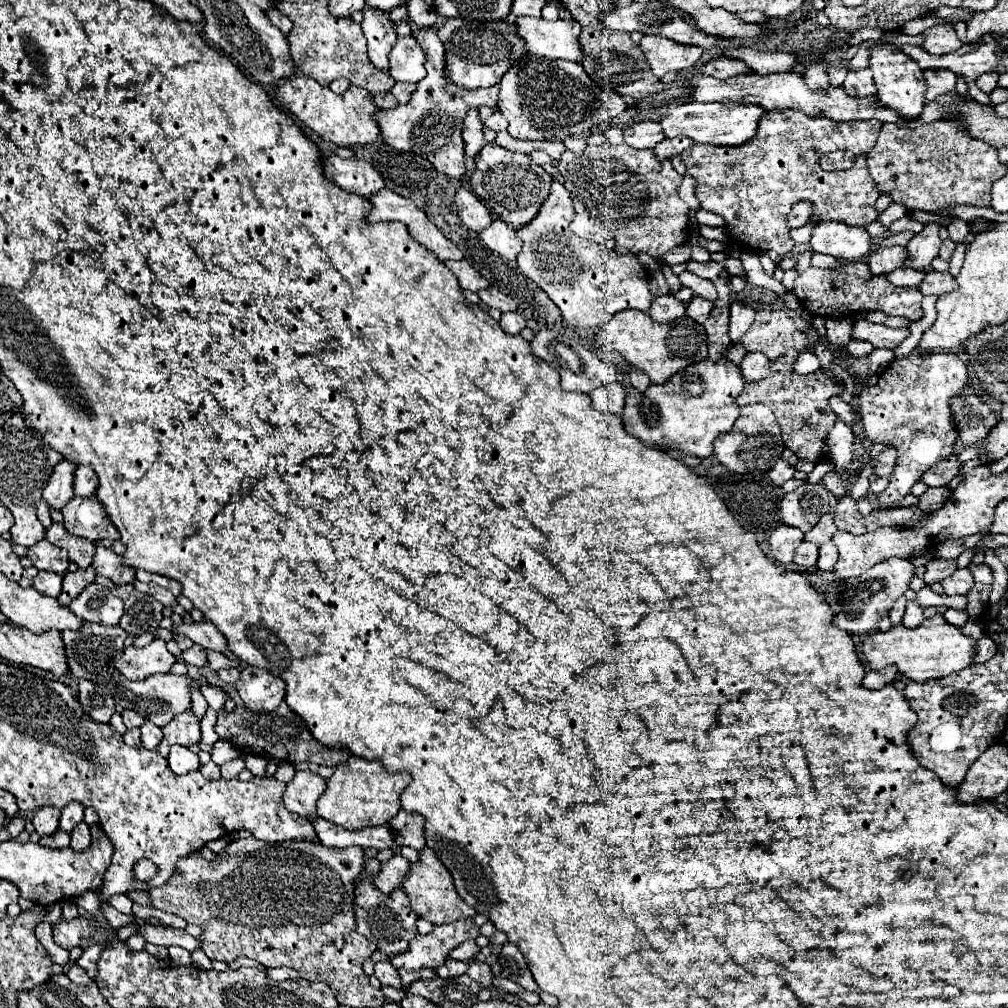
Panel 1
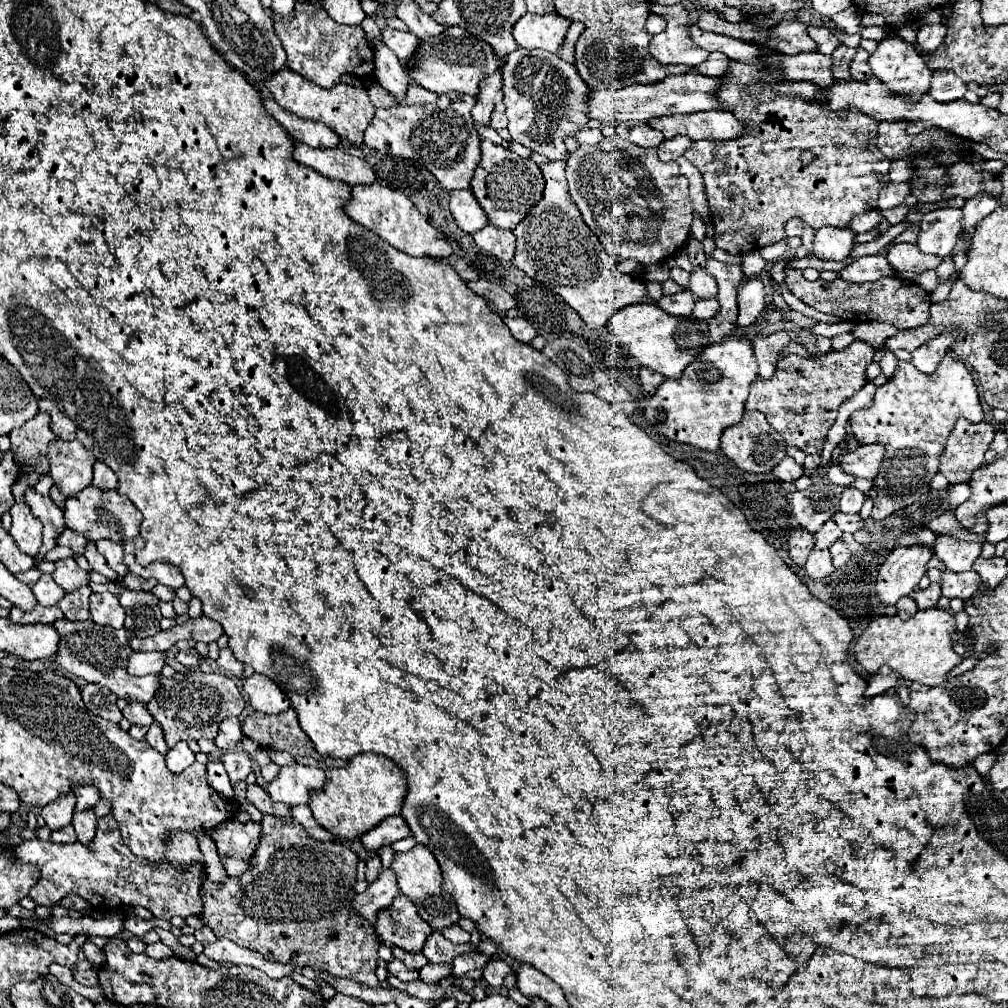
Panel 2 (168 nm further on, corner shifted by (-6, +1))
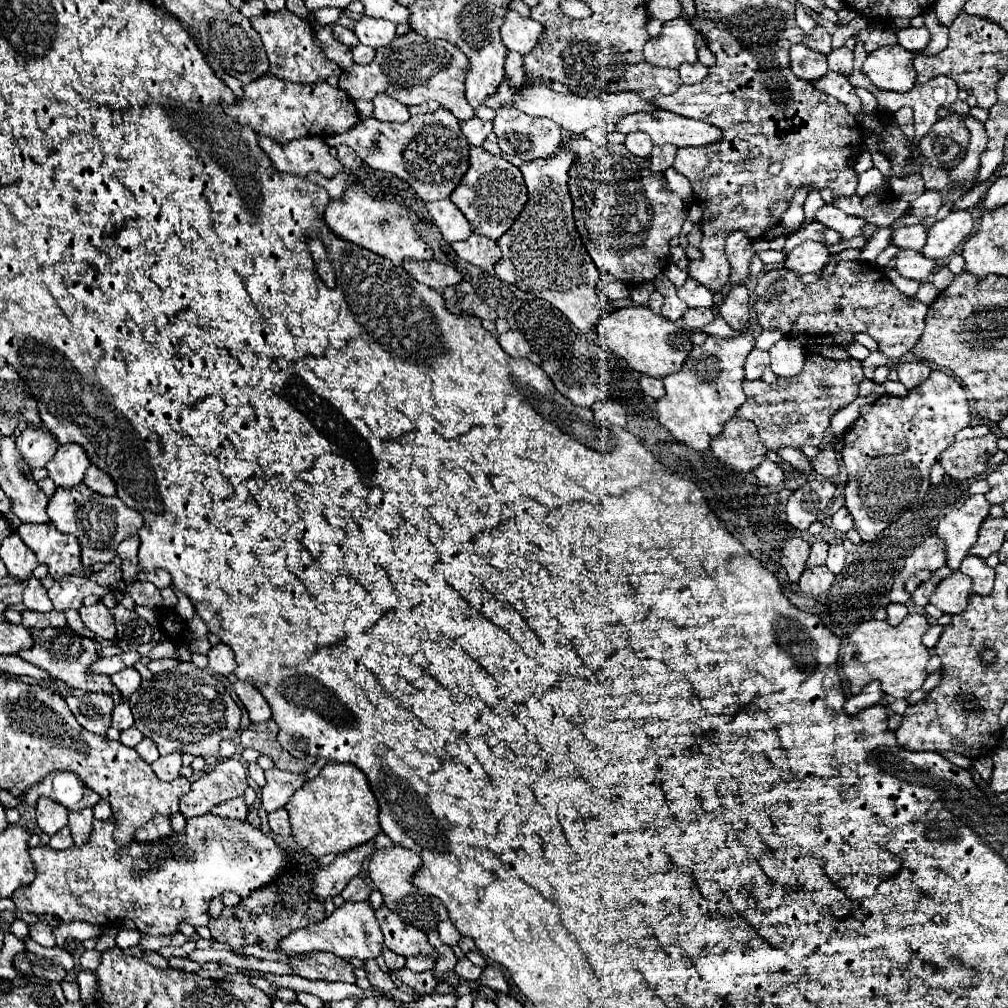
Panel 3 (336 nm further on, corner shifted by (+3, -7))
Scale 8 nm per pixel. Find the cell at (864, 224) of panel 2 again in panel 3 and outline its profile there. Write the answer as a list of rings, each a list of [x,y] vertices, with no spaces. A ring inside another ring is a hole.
[[[811,221],[811,223],[809,223],[805,229],[803,229],[803,231],[793,233],[793,235],[789,237],[785,251],[793,249],[795,245],[799,245],[801,241],[807,241],[807,239],[813,239],[813,241],[823,241],[823,239],[825,239],[825,233],[827,233],[827,225],[817,223],[817,221]]]

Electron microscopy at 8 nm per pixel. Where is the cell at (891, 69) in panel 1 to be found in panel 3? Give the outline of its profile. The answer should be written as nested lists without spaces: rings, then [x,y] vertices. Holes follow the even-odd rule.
[[[887,45],[871,51],[863,63],[863,73],[873,81],[879,89],[889,91],[911,91],[915,85],[915,67],[913,67],[915,53],[899,47]]]

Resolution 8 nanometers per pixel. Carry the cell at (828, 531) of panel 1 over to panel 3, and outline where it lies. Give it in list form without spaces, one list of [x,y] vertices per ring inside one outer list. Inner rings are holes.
[[[815,541],[811,545],[811,555],[807,559],[807,565],[813,567],[813,565],[823,565],[825,563],[825,557],[827,557],[827,547],[829,543],[827,541]]]

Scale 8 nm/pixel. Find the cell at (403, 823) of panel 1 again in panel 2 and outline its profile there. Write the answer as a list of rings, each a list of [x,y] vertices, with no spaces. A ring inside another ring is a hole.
[[[396,815],[396,817],[384,819],[372,831],[364,833],[360,837],[360,843],[364,845],[366,853],[376,853],[380,847],[390,845],[390,843],[394,843],[398,839],[404,839],[404,837],[410,837],[410,835],[412,833],[408,831],[408,825],[404,823],[404,819],[400,819],[400,815]]]

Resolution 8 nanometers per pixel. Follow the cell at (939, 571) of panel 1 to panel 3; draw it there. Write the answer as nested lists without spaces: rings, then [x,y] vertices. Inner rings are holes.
[[[971,495],[963,507],[947,513],[939,521],[935,535],[945,543],[943,551],[951,571],[959,569],[959,563],[969,555],[971,545],[975,545],[979,527],[989,515],[989,507],[991,505],[983,495]]]

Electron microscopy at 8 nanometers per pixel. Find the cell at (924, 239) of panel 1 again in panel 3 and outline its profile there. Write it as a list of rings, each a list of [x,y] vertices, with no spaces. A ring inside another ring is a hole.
[[[951,211],[945,219],[937,221],[933,227],[927,229],[927,243],[921,253],[935,261],[945,259],[971,233],[971,229],[973,229],[971,213]]]

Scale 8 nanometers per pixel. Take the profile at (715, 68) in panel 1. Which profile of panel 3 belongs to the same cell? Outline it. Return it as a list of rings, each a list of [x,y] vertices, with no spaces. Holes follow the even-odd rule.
[[[699,61],[693,63],[693,65],[681,65],[679,67],[679,75],[681,75],[681,81],[685,85],[693,85],[693,83],[701,83],[705,77],[707,77],[707,67],[701,65]]]

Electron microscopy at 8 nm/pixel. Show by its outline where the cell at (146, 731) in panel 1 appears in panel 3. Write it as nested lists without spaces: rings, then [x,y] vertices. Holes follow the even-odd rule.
[[[143,739],[143,741],[135,747],[135,751],[137,751],[147,763],[153,763],[153,761],[159,759],[159,751],[157,751],[153,739]]]

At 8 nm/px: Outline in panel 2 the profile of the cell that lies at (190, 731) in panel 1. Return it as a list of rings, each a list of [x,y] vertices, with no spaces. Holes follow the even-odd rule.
[[[188,669],[186,673],[174,673],[172,677],[160,677],[160,689],[146,703],[152,717],[160,723],[168,747],[178,741],[216,739],[218,727],[228,717],[238,717],[244,709],[244,697],[236,687],[236,681],[224,673],[202,673],[200,669]]]

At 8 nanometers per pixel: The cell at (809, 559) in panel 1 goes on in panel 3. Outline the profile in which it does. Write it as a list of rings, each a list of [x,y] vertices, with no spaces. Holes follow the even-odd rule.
[[[817,565],[817,567],[807,567],[803,571],[799,579],[799,587],[809,595],[821,595],[829,589],[833,581],[835,581],[835,575],[825,565]]]

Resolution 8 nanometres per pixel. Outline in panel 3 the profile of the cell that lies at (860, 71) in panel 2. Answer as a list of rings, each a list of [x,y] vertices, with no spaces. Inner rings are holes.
[[[841,47],[841,49],[833,49],[829,55],[829,67],[845,77],[849,77],[851,69],[853,69],[853,51],[847,49],[847,47]]]

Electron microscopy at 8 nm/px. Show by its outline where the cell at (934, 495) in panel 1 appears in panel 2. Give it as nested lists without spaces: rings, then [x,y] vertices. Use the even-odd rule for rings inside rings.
[[[954,485],[950,491],[948,491],[948,503],[950,503],[950,509],[956,509],[960,503],[964,503],[968,497],[970,497],[970,485]]]

